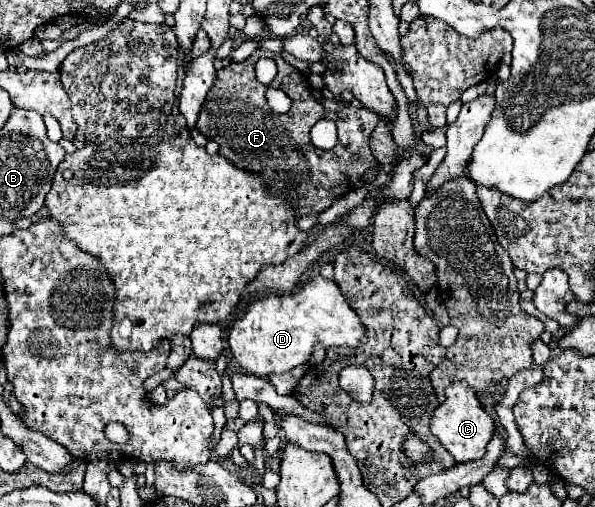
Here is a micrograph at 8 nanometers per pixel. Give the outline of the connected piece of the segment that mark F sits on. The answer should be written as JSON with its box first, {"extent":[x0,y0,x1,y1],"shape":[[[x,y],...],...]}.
{"extent":[197,49,381,217],"shape":[[[257,49],[243,63],[231,63],[229,67],[217,71],[215,85],[207,93],[197,127],[207,139],[217,139],[219,153],[233,165],[263,175],[271,189],[287,193],[287,197],[295,203],[299,217],[321,213],[329,209],[337,197],[357,187],[367,169],[377,167],[369,149],[369,137],[381,117],[369,109],[353,107],[339,113],[327,111],[325,117],[337,123],[339,143],[331,151],[321,151],[311,143],[309,131],[319,119],[323,119],[323,105],[311,97],[307,77],[293,65],[285,63],[279,55],[273,57],[279,73],[271,85],[275,89],[283,89],[287,95],[299,95],[299,99],[293,99],[289,113],[279,115],[269,109],[265,101],[265,85],[255,77],[255,63],[259,57],[273,57],[273,53]]]}

